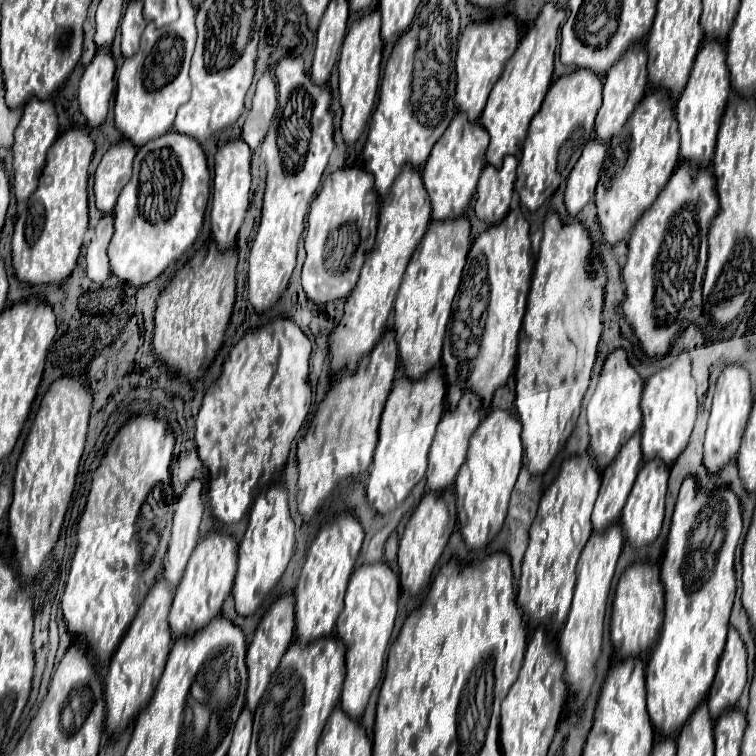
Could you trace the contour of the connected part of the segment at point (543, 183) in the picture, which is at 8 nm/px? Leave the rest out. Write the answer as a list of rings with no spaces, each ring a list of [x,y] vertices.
[[[577,69],[571,75],[557,79],[547,91],[543,107],[529,125],[529,135],[523,143],[517,168],[515,191],[527,209],[537,211],[543,201],[563,183],[563,173],[559,171],[563,163],[569,163],[569,171],[573,169],[577,157],[591,139],[595,115],[601,107],[601,91],[601,77],[587,69]]]

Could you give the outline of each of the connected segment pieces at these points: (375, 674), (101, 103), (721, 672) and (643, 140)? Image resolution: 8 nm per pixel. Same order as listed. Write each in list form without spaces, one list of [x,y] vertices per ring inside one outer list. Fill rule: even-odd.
[[[379,561],[373,565],[357,567],[353,571],[345,595],[345,609],[337,619],[337,635],[347,649],[341,709],[355,721],[363,717],[369,697],[383,675],[387,647],[397,617],[397,601],[399,601],[399,577],[387,563]]]
[[[99,49],[79,83],[79,107],[91,127],[105,123],[115,89],[115,61],[107,49]]]
[[[731,627],[725,651],[719,659],[719,669],[711,685],[711,693],[707,698],[713,719],[717,719],[723,711],[737,705],[745,683],[747,683],[747,651],[737,629]]]
[[[663,91],[649,93],[633,111],[625,129],[615,135],[609,143],[607,163],[603,165],[599,187],[597,187],[597,215],[603,231],[603,239],[609,245],[631,235],[631,229],[657,199],[659,191],[667,185],[667,179],[673,175],[679,163],[679,139],[677,139],[677,121],[673,115],[673,105]]]

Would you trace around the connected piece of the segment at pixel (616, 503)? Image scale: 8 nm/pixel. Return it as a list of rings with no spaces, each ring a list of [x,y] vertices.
[[[635,433],[617,453],[613,463],[603,471],[601,491],[593,509],[593,529],[605,531],[611,523],[617,523],[621,509],[629,497],[635,477],[641,467],[641,435]]]

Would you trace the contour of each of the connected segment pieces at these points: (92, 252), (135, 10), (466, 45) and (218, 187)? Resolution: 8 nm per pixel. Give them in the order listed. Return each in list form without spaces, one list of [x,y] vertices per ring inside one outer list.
[[[105,215],[97,225],[95,237],[89,243],[85,255],[87,275],[95,283],[103,283],[111,275],[109,259],[107,259],[107,245],[111,241],[111,235],[113,235],[113,215]]]
[[[131,1],[127,5],[125,17],[121,21],[121,37],[123,37],[123,55],[131,57],[135,51],[139,51],[139,41],[145,31],[147,21],[143,19],[143,3]]]
[[[513,17],[493,19],[487,23],[471,23],[459,37],[459,51],[455,59],[455,71],[457,71],[457,93],[455,101],[463,113],[471,119],[471,123],[479,121],[483,107],[487,103],[489,91],[499,79],[499,75],[505,69],[505,63],[511,59],[519,45],[519,29]]]
[[[243,139],[229,141],[215,153],[215,179],[213,179],[213,203],[211,203],[211,233],[221,251],[229,249],[237,241],[239,227],[243,225],[245,213],[249,209],[249,189],[251,189],[251,149]]]

